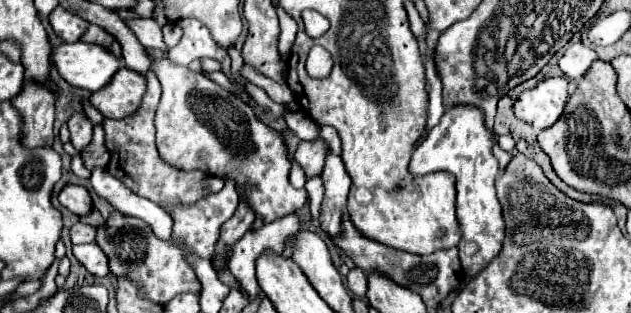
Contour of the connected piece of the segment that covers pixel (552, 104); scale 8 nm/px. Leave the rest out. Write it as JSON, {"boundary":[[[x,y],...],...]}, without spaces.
{"boundary":[[[553,77],[545,79],[533,89],[521,93],[519,101],[515,103],[515,115],[535,129],[543,131],[551,127],[565,111],[569,93],[567,93],[567,79]]]}

